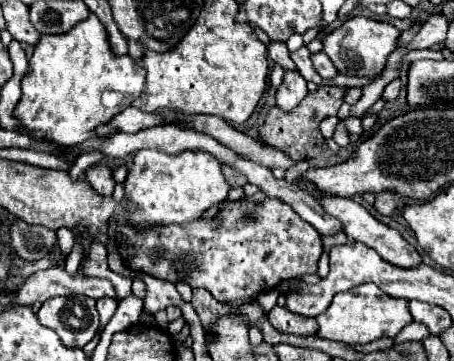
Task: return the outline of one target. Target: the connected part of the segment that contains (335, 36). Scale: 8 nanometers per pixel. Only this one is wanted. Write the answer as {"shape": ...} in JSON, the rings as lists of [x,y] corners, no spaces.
{"shape":[[[353,16],[323,38],[323,52],[331,58],[331,62],[341,74],[377,76],[385,68],[387,56],[393,52],[399,34],[401,32],[389,22],[379,22],[365,16]]]}

